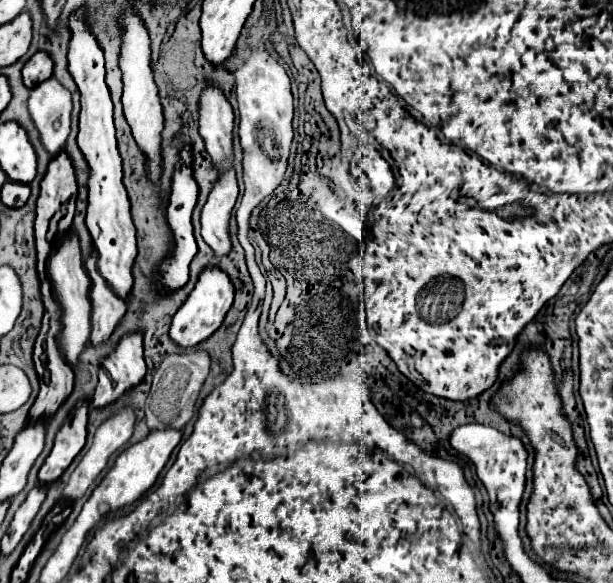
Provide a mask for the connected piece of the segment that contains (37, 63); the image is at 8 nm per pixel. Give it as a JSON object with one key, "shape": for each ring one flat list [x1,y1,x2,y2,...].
{"shape":[[37,51,23,67,23,83,33,89,37,83,49,79,53,75,53,59,49,53]]}

